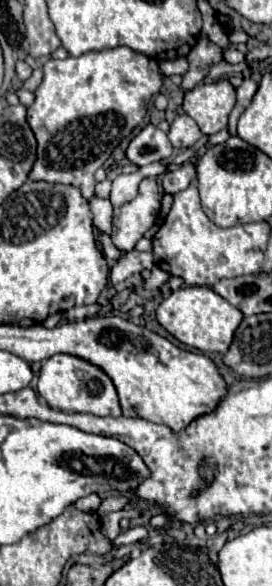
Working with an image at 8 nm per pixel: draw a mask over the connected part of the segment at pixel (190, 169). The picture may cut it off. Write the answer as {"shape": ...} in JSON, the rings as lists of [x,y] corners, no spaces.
{"shape":[[[188,162],[182,166],[174,166],[168,172],[164,172],[164,180],[162,186],[166,190],[166,194],[176,194],[184,188],[188,188],[188,184],[192,182],[192,178],[196,176],[196,164]]]}

